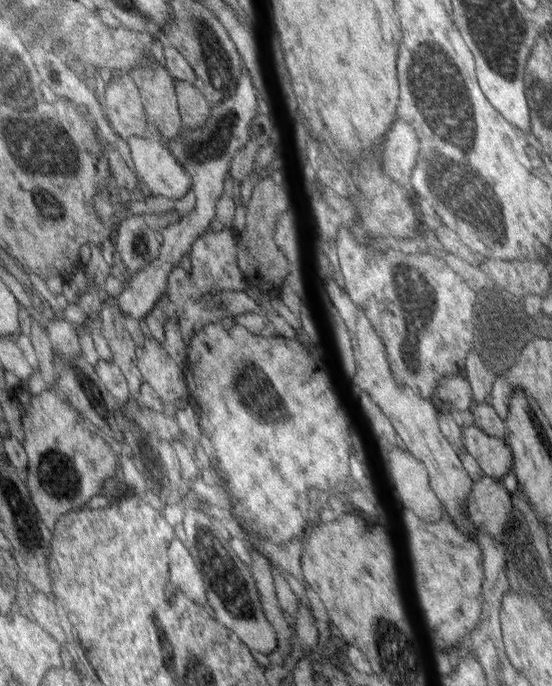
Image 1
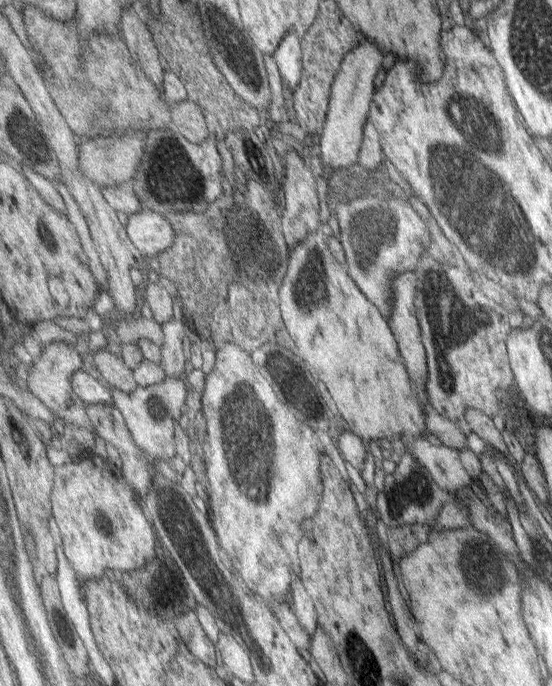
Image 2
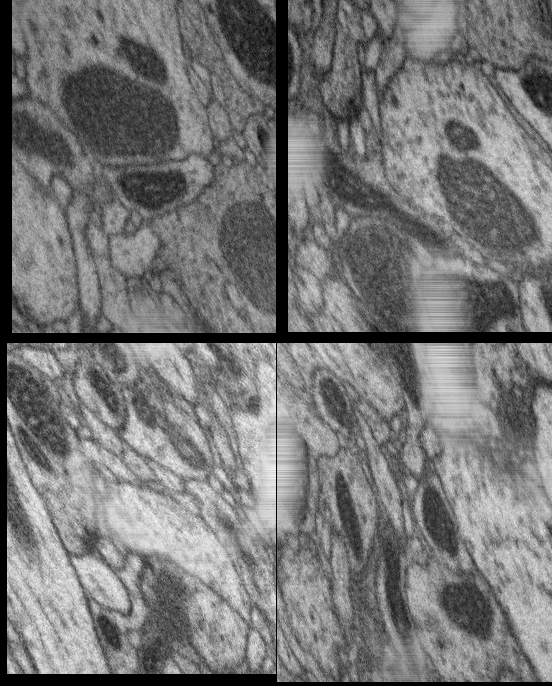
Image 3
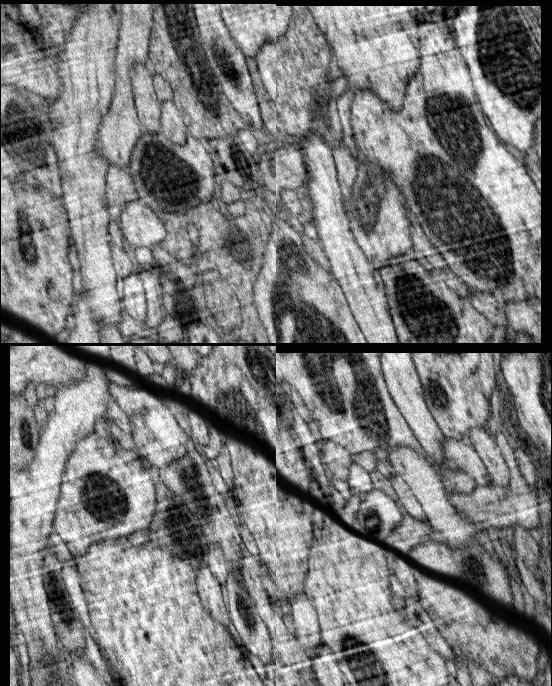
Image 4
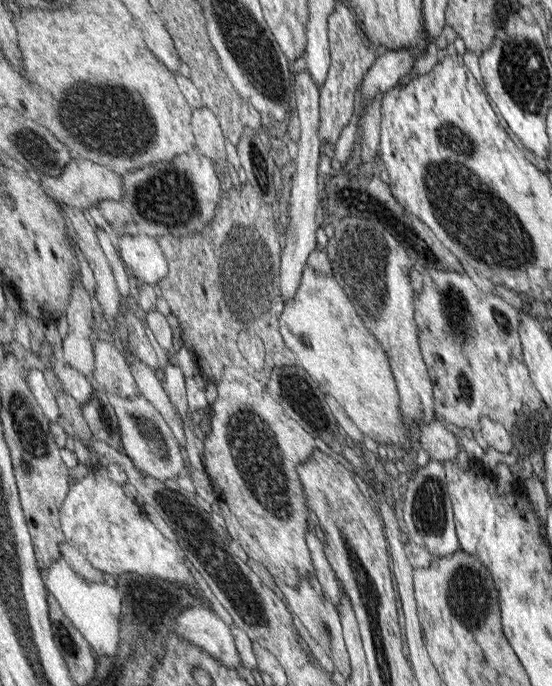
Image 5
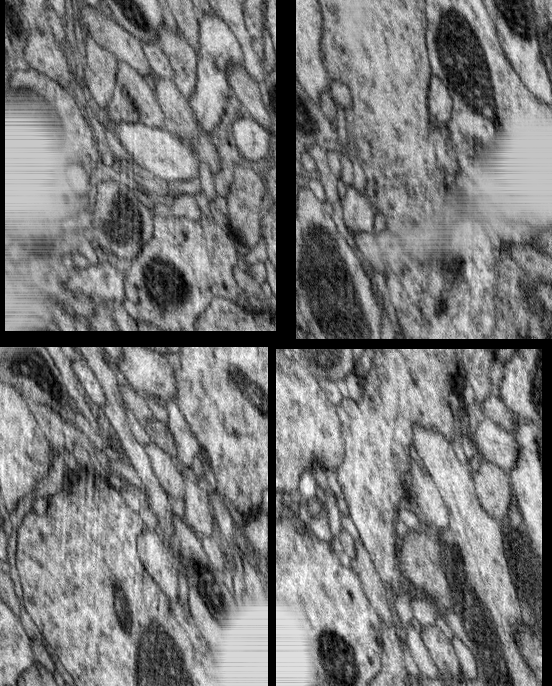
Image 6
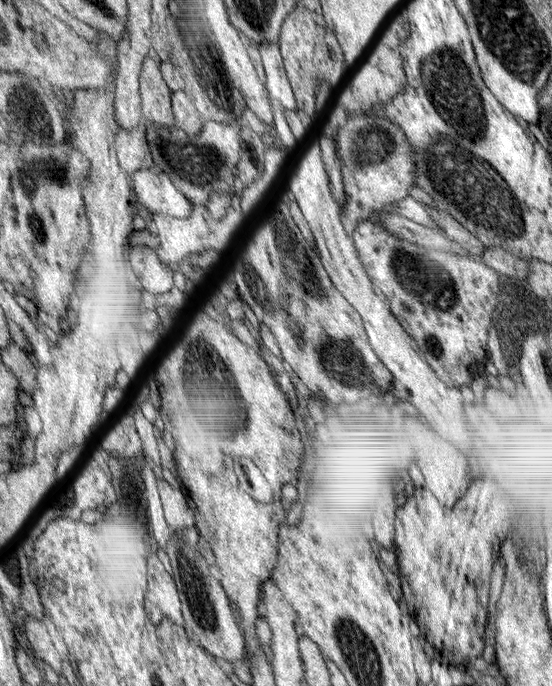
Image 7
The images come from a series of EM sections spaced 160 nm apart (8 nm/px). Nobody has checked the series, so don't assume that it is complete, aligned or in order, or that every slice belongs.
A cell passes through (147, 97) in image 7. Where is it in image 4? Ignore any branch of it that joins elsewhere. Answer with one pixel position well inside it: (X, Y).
(150, 108)

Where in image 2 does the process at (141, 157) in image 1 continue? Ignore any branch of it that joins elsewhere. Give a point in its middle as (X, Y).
(152, 232)

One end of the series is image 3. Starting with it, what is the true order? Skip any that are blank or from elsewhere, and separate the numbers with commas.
3, 5, 2, 4, 7, 1, 6

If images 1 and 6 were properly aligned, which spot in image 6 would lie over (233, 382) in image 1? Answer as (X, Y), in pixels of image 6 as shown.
(218, 381)

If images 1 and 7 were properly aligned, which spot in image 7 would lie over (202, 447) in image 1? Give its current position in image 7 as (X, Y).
(165, 440)

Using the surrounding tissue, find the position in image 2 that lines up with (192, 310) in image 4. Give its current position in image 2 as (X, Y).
(204, 295)

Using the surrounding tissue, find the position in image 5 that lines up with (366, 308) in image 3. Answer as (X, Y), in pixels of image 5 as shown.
(352, 318)

